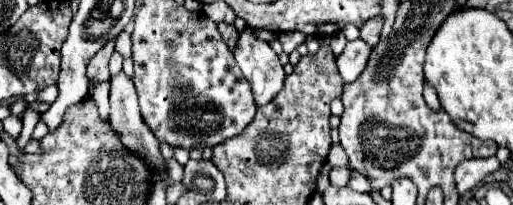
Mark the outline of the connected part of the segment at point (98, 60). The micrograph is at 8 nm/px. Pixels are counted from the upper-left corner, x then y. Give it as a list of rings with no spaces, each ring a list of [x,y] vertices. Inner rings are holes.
[[[115,40],[107,42],[107,44],[93,56],[93,60],[91,60],[89,66],[87,66],[87,76],[89,76],[89,80],[93,80],[93,82],[105,82],[105,80],[111,78],[107,66],[109,66],[109,58],[111,58],[111,54],[113,54],[113,48],[115,48]]]

